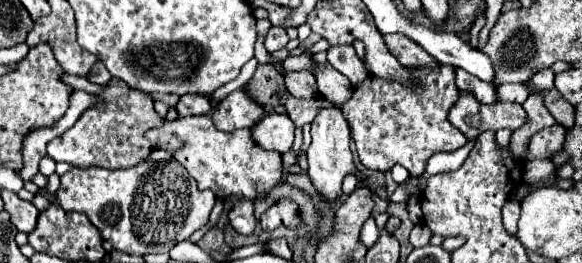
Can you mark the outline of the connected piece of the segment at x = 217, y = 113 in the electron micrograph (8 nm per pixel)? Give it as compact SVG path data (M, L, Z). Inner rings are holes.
M247 83L245 87L241 87L241 89L237 89L237 91L233 91L231 95L227 95L227 97L215 107L211 119L213 119L213 123L215 123L215 127L217 127L219 131L235 131L235 129L243 129L243 127L253 127L253 125L259 123L259 119L265 115L263 105L257 103L257 101L247 93L247 87L249 87L249 83Z

